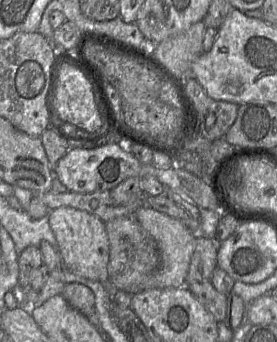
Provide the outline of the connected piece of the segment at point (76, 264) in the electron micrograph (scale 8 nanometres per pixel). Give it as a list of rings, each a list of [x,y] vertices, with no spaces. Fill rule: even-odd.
[[[72,207],[49,211],[49,225],[57,241],[63,266],[70,272],[94,281],[108,280],[109,242],[105,223],[97,216]]]

